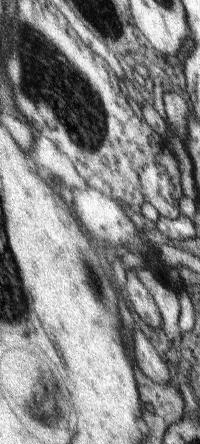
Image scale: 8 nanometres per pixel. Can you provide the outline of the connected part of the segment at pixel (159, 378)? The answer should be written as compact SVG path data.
M134 324L134 327L136 327L136 332L133 333L136 364L158 384L172 387L172 372L168 366L168 357L162 357L162 354L156 350L156 346L152 344L152 340L142 332L138 325Z

